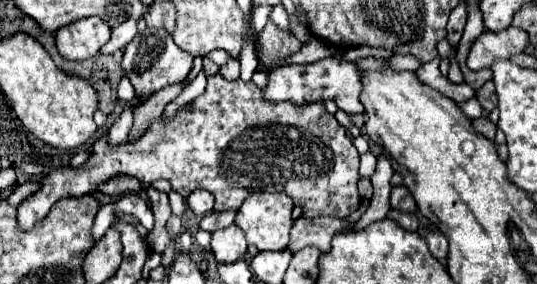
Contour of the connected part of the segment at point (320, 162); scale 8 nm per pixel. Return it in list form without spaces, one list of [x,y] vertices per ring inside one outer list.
[[[222,75],[208,77],[206,91],[192,99],[192,111],[184,111],[184,105],[176,111],[172,119],[158,117],[148,125],[144,135],[136,143],[124,141],[120,145],[108,143],[108,131],[104,131],[92,145],[90,159],[80,167],[58,167],[46,173],[40,179],[38,191],[22,199],[22,203],[16,207],[16,219],[20,231],[32,229],[40,219],[44,219],[50,211],[50,207],[66,197],[82,197],[88,193],[96,193],[96,187],[100,183],[106,183],[108,179],[116,175],[132,175],[140,179],[142,183],[150,185],[158,179],[168,179],[172,183],[172,189],[186,197],[194,189],[206,189],[216,197],[216,211],[238,211],[242,201],[252,193],[252,189],[262,191],[284,191],[294,199],[294,205],[302,209],[302,217],[322,217],[322,215],[336,215],[344,219],[360,205],[358,195],[358,157],[348,131],[336,121],[332,113],[326,111],[324,103],[308,103],[304,107],[296,107],[294,103],[268,103],[264,99],[262,89],[242,79],[226,81]]]

